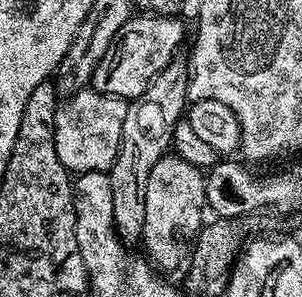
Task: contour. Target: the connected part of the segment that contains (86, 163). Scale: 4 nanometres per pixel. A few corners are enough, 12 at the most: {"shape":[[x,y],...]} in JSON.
{"shape":[[91,88],[57,105],[54,148],[73,175],[111,170],[125,99]]}

